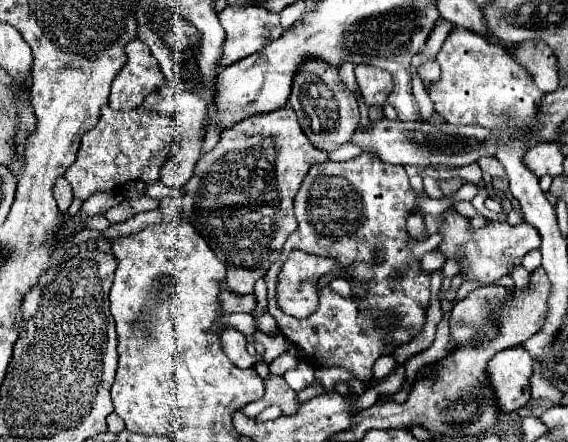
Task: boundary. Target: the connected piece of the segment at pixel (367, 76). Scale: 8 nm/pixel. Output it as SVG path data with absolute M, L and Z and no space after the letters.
M358 64L356 66L356 80L360 86L360 94L364 98L364 104L384 104L390 90L392 90L392 74L388 70Z

